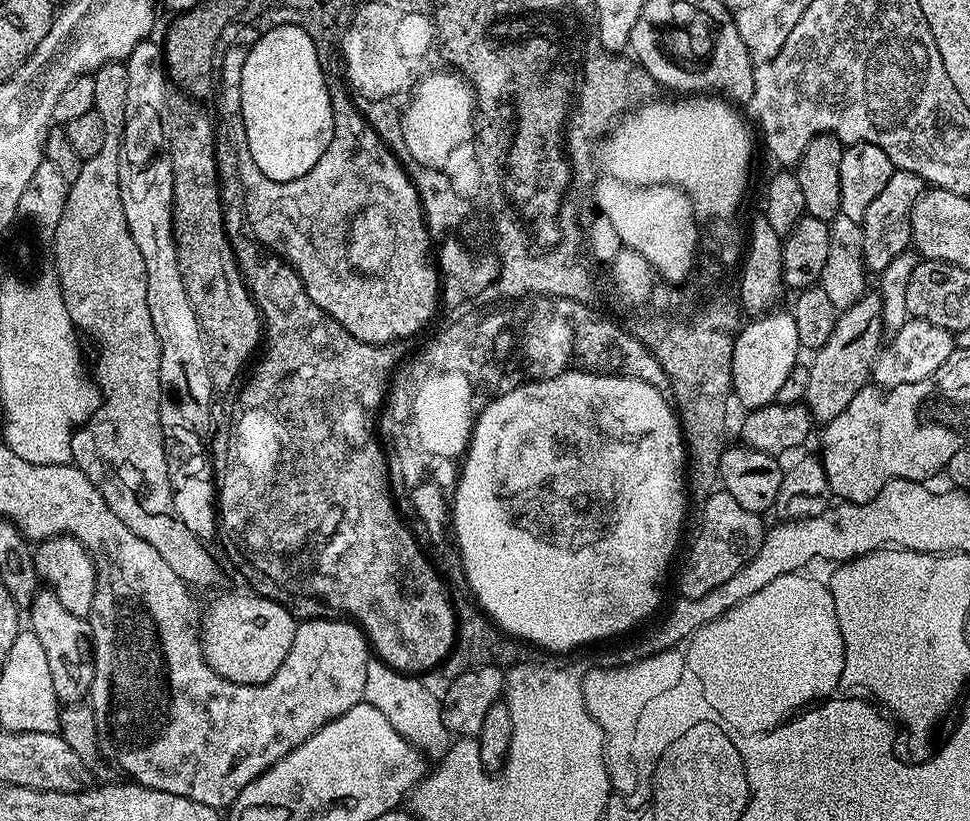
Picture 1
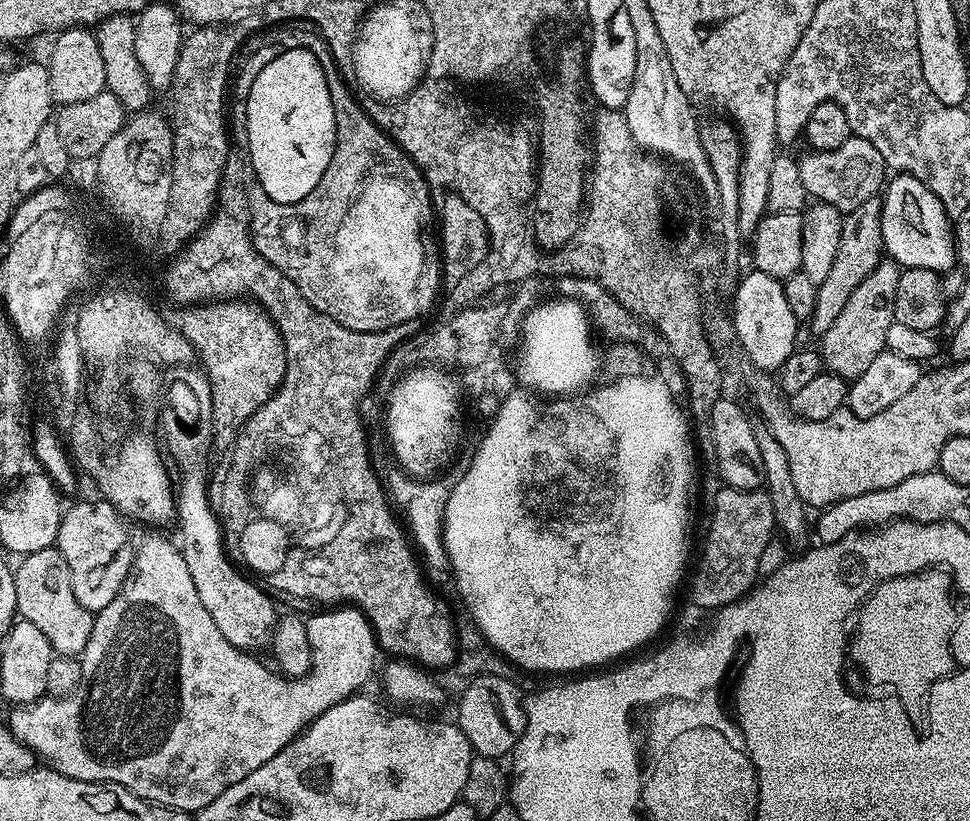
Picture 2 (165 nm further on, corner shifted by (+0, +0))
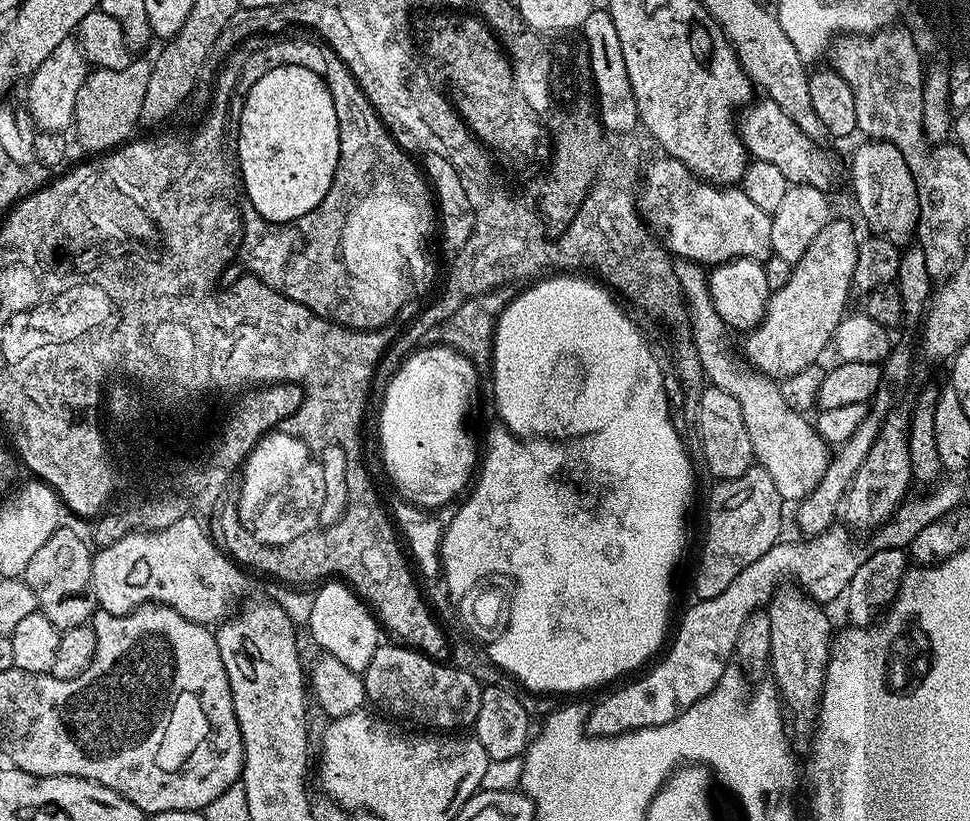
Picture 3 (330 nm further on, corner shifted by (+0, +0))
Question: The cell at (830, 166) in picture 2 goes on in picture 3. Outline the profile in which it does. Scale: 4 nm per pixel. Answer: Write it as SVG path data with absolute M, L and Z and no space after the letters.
M760 98L747 105L739 117L738 131L749 157L778 166L778 170L782 170L782 175L788 179L789 185L809 184L815 188L831 189L831 184L836 180L835 162L820 149L821 145L817 141L811 140L806 134L802 134L802 130L798 130L794 118L782 111L778 102Z

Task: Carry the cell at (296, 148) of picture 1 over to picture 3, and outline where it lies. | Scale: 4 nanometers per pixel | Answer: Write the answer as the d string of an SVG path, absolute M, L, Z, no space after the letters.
M291 64L278 66L254 82L240 111L236 163L240 165L243 195L264 220L289 222L296 219L297 215L319 208L336 173L339 149L338 114L334 114L333 99L321 73L301 64Z

